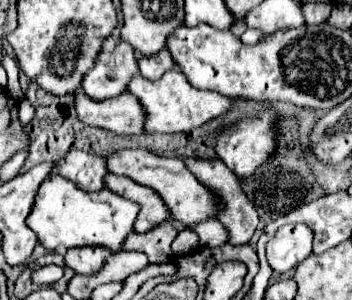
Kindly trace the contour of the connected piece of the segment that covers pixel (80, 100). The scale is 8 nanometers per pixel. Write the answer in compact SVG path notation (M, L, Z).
M77 91L75 109L81 123L113 131L117 135L139 135L143 133L143 109L135 97L121 93L119 97L95 101L85 93Z

